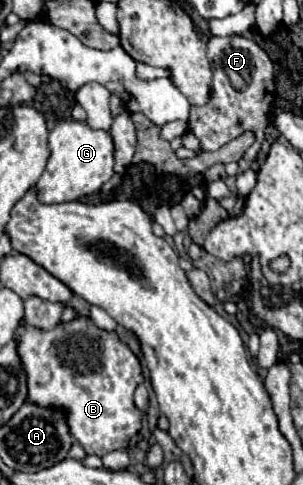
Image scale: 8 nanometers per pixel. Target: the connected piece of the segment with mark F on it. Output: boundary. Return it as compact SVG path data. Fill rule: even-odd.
M227 36L227 38L211 38L207 42L207 58L213 68L215 92L213 100L201 108L191 108L189 128L201 140L203 150L219 150L223 144L251 130L257 138L253 146L245 152L245 160L253 162L261 144L265 128L269 126L269 112L275 98L275 82L273 82L273 64L267 52L249 38L243 36Z

